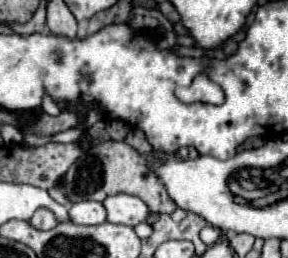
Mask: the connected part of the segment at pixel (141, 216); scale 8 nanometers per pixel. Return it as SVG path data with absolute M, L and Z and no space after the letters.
M117 194L105 198L103 206L107 208L107 222L111 224L125 224L125 226L137 226L147 220L151 210L143 200L129 194Z

